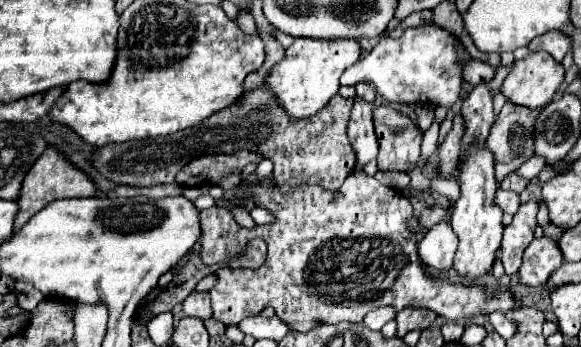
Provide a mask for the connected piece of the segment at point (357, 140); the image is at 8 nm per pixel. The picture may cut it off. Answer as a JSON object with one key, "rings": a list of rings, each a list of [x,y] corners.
{"rings":[[[355,96],[351,118],[347,124],[347,132],[349,132],[351,146],[357,154],[355,168],[363,168],[363,164],[373,160],[379,152],[377,136],[373,130],[373,104],[371,102],[365,102],[359,96]]]}

